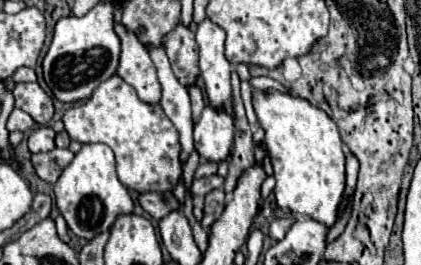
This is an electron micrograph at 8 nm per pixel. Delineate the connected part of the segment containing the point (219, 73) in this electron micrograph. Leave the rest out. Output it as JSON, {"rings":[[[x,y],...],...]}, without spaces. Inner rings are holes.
{"rings":[[[204,20],[196,30],[196,42],[200,46],[200,70],[206,86],[206,98],[212,108],[232,106],[230,72],[232,64],[224,56],[224,30],[214,22]]]}

